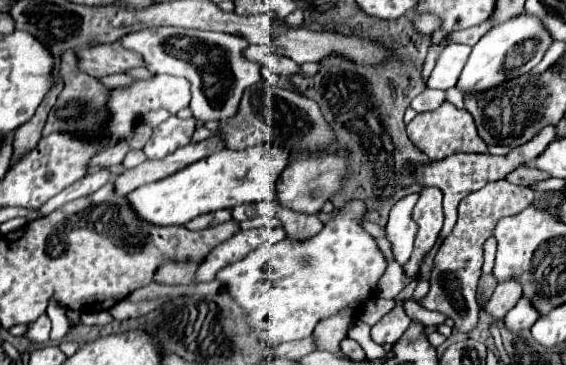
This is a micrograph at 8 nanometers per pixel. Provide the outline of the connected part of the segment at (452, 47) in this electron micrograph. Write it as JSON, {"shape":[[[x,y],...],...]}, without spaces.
{"shape":[[[449,41],[443,47],[443,51],[437,55],[437,65],[435,65],[427,85],[433,87],[433,89],[451,89],[451,87],[455,87],[469,53],[471,53],[471,47]]]}

